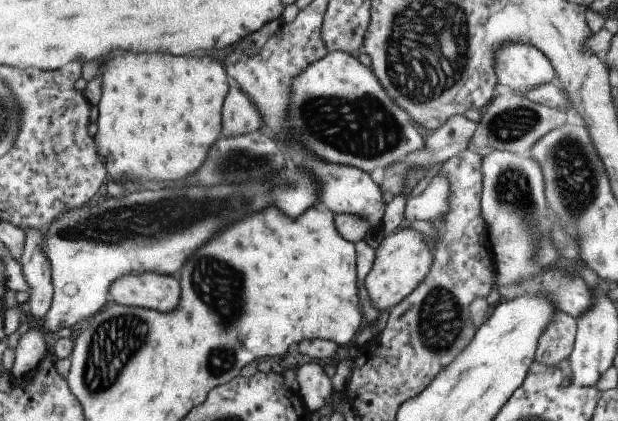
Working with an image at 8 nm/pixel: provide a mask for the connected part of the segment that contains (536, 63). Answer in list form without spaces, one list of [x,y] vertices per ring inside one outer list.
[[[521,42],[505,44],[495,50],[493,74],[497,75],[499,84],[519,94],[556,78],[549,59],[535,46]]]

